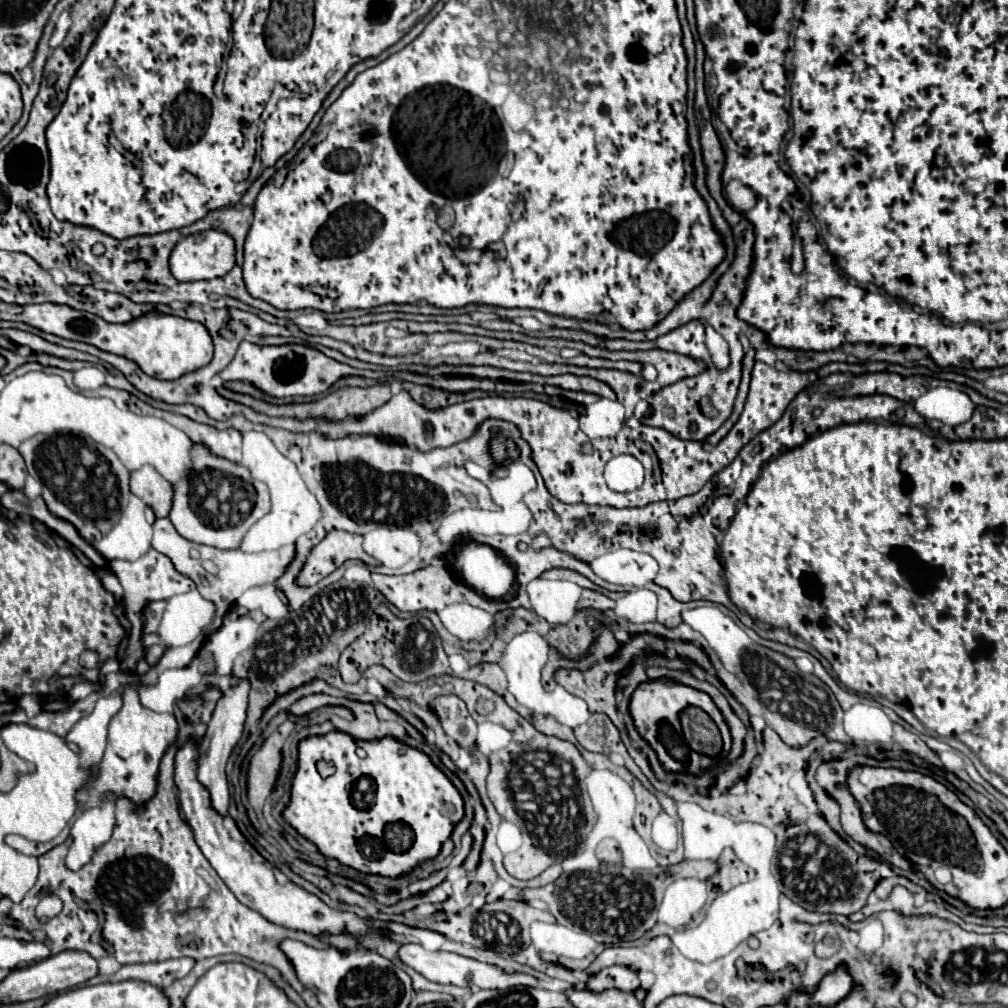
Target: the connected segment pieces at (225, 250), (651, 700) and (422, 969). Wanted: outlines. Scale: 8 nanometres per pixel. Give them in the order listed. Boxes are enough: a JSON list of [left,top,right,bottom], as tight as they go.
[[169,230,235,282],[629,680,732,774],[397,944,537,988]]

